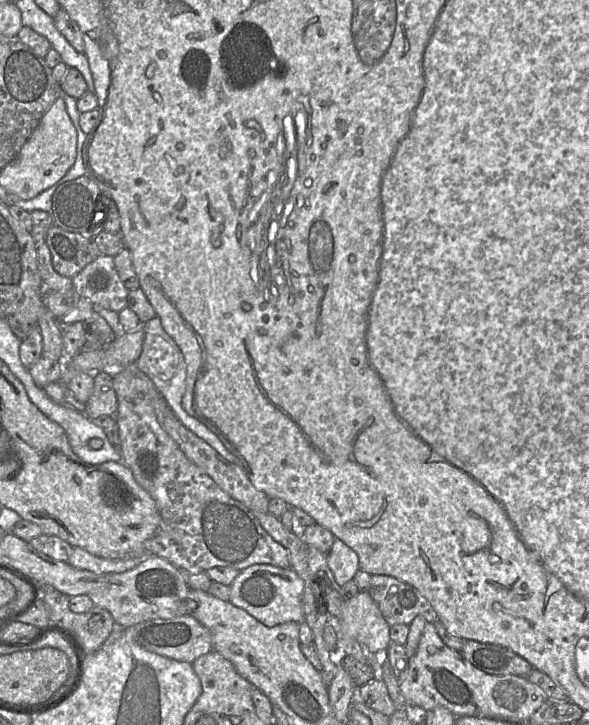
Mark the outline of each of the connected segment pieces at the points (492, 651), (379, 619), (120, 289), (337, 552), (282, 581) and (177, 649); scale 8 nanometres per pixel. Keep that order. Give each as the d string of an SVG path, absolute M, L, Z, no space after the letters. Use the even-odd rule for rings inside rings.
M464 640L460 653L487 674L526 676L533 669L527 660L510 649L492 643Z
M359 591L355 597L345 600L340 623L343 632L374 655L386 650L392 642L390 625L369 591Z
M100 255L81 272L72 277L78 297L88 299L94 306L119 313L128 307L129 290L121 281L111 256Z
M335 537L327 559L328 566L340 586L353 580L355 574L360 569L357 553L337 537Z
M255 564L240 571L230 585L230 602L245 610L267 627L288 622L304 621L302 596L303 579L290 567L281 568L269 564Z
M192 614L171 619L153 619L125 628L126 635L145 650L182 662L193 663L212 651L212 636Z

